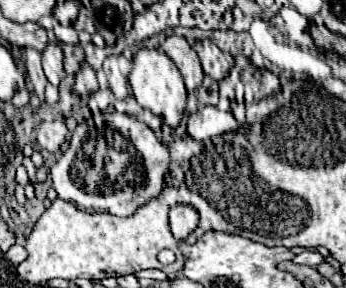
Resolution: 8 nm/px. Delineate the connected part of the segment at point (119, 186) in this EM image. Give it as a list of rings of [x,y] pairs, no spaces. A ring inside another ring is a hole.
[[[108,112],[102,114],[102,126],[78,124],[72,132],[72,140],[64,156],[52,166],[52,186],[64,202],[74,204],[82,212],[110,212],[114,216],[130,216],[136,208],[156,198],[164,190],[164,178],[168,174],[170,156],[168,146],[140,120]],[[124,138],[124,144],[86,144],[88,140]]]

